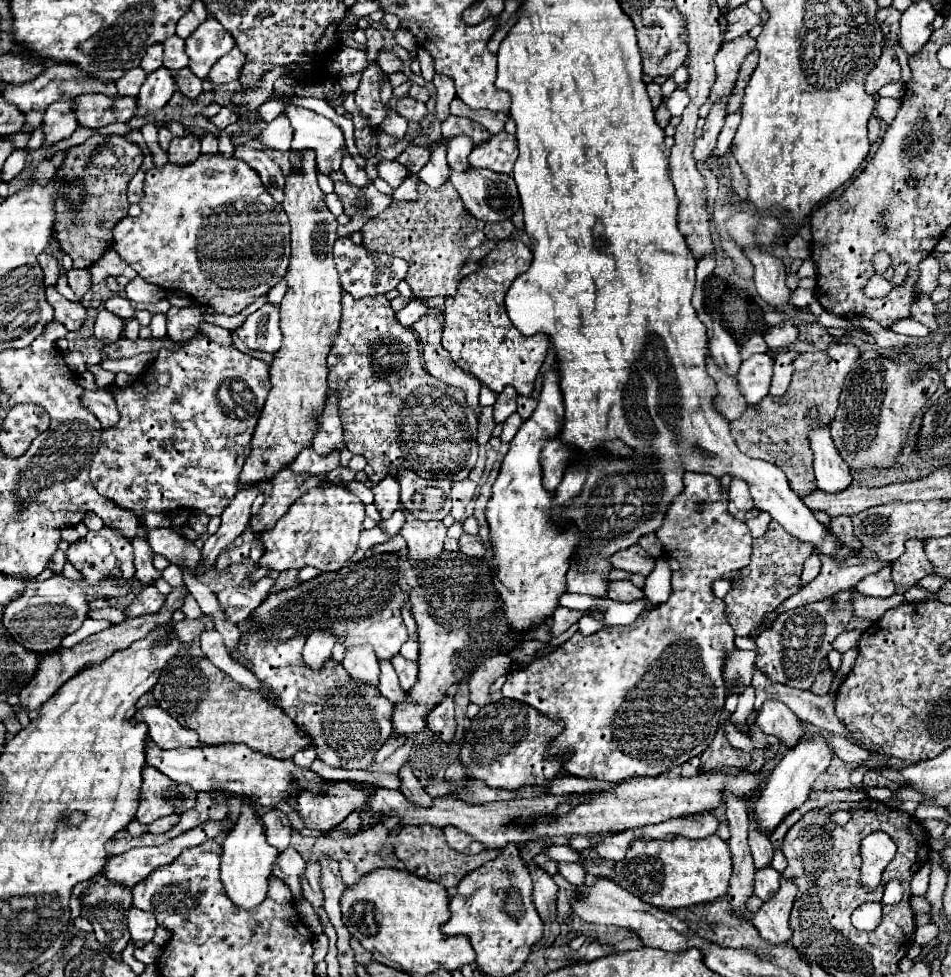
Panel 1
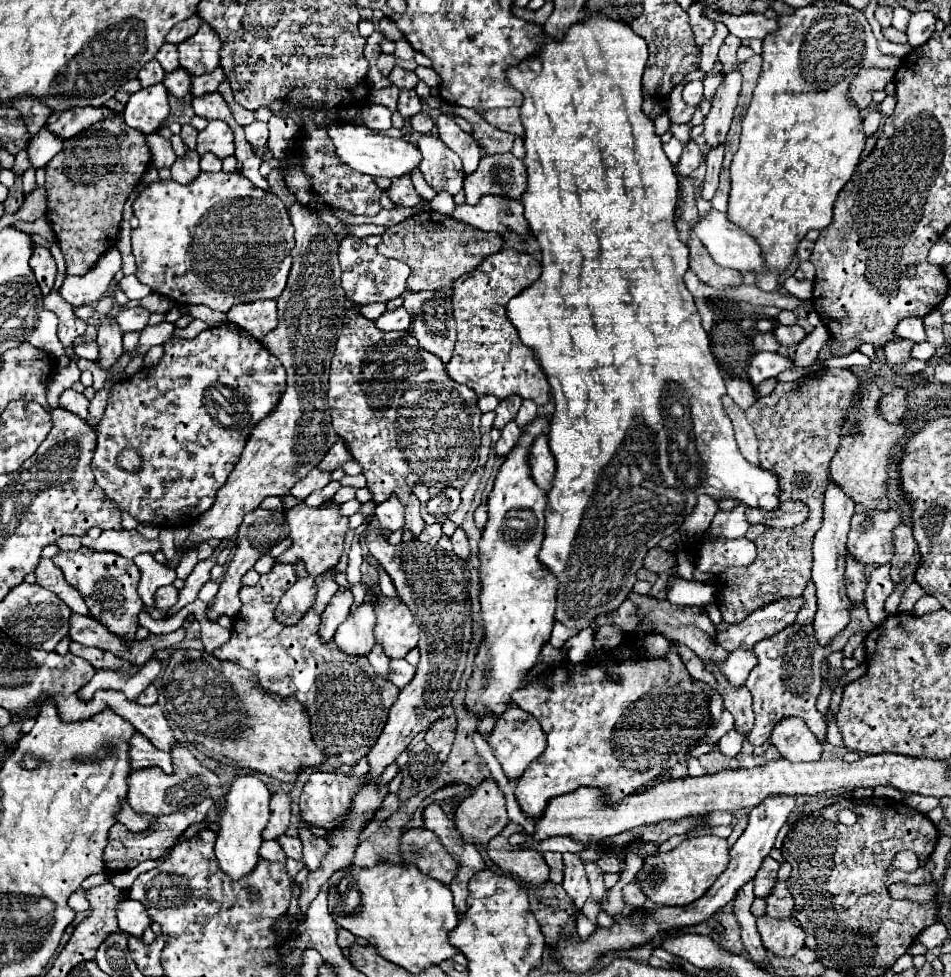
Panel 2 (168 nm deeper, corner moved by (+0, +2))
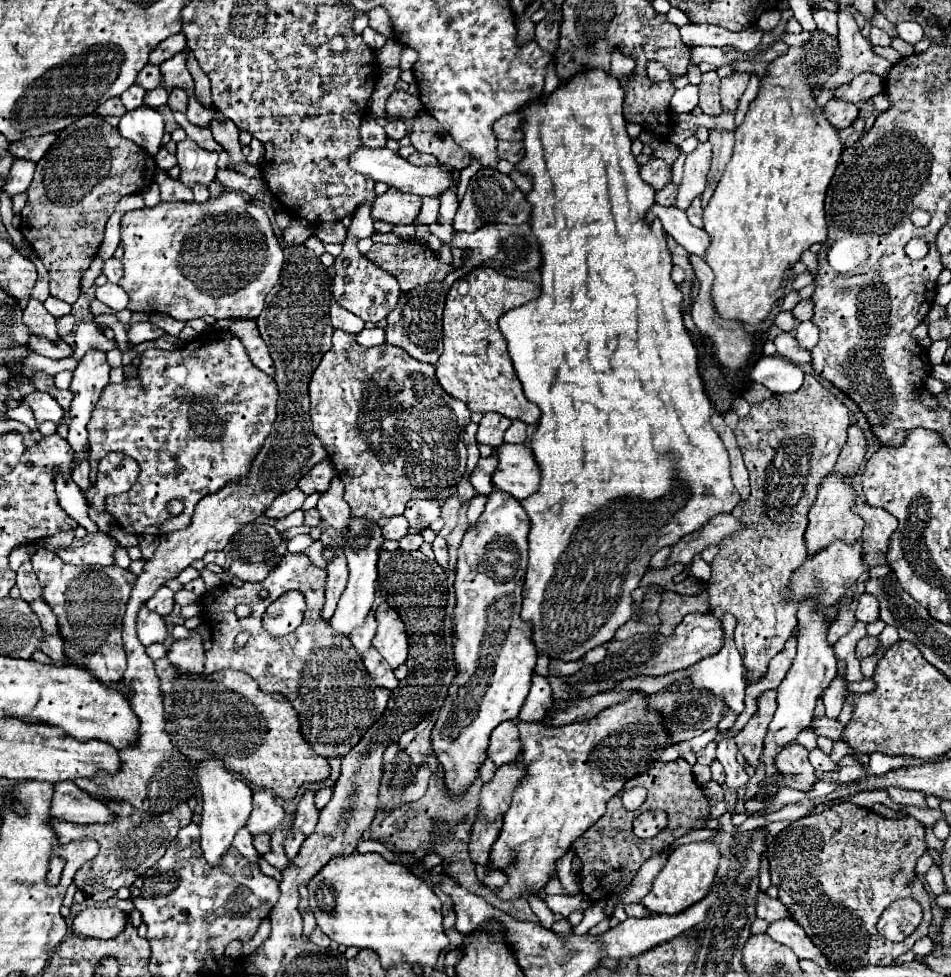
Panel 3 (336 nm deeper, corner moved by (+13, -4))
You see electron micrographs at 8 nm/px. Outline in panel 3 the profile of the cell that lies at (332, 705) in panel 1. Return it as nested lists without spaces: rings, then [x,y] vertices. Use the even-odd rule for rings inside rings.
[[[286,551],[280,565],[274,567],[264,581],[256,585],[244,583],[242,587],[220,585],[210,593],[206,591],[200,603],[200,617],[210,625],[214,641],[212,649],[206,651],[204,673],[210,675],[224,669],[244,671],[258,683],[260,691],[282,693],[300,717],[304,739],[318,755],[334,759],[344,757],[364,737],[368,727],[380,719],[390,691],[372,683],[372,677],[354,651],[350,639],[336,635],[330,625],[320,619],[324,607],[324,583],[324,569],[312,565],[304,553]],[[260,589],[268,591],[266,599],[258,595]],[[290,589],[298,589],[306,597],[308,607],[304,621],[296,631],[284,637],[272,637],[262,629],[260,615],[274,599]],[[240,601],[254,601],[252,615],[246,619],[234,615],[234,607]]]

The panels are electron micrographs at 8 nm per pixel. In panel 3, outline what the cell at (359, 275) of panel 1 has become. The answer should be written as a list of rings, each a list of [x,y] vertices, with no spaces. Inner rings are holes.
[[[364,203],[356,215],[352,217],[352,225],[348,227],[348,235],[346,241],[342,243],[342,253],[334,259],[334,269],[336,275],[332,279],[332,295],[336,299],[338,305],[342,305],[344,309],[348,309],[350,313],[354,313],[356,317],[360,317],[362,321],[380,321],[384,317],[388,317],[388,313],[396,307],[398,297],[400,297],[400,287],[396,283],[394,275],[388,275],[388,271],[384,271],[382,267],[376,267],[376,263],[372,263],[370,259],[366,259],[356,243],[362,237],[368,237],[372,233],[368,221],[372,221],[370,217],[370,207],[372,203]]]

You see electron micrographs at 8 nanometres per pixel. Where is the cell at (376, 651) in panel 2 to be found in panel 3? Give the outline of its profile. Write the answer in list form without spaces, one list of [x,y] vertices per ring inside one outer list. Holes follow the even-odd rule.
[[[371,610],[366,617],[366,623],[362,627],[358,627],[356,631],[352,631],[352,637],[350,637],[350,641],[356,647],[356,651],[358,651],[360,657],[364,657],[366,651],[372,647],[372,637],[374,637],[375,633],[375,611]]]

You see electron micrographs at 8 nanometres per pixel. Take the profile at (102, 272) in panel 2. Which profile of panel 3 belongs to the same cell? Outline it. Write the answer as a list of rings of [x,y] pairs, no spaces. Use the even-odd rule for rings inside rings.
[[[52,295],[44,301],[44,307],[46,307],[48,313],[52,313],[56,319],[62,317],[62,315],[68,315],[70,309],[72,309],[70,303],[64,303],[62,299],[56,299],[56,297],[52,297]]]

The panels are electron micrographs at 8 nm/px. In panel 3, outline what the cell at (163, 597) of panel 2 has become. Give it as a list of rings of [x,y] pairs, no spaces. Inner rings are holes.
[[[160,587],[160,591],[156,591],[156,595],[152,595],[152,599],[148,599],[146,607],[156,611],[162,617],[170,615],[174,609],[174,591],[170,591],[168,587]]]

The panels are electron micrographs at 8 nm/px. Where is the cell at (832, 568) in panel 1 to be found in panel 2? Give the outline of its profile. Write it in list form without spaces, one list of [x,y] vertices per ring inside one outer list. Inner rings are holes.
[[[797,597],[797,601],[775,601],[765,609],[757,609],[737,625],[721,621],[719,625],[715,625],[715,631],[717,631],[715,641],[725,651],[737,649],[737,645],[753,647],[755,643],[791,625],[801,607],[803,607],[803,597]]]

